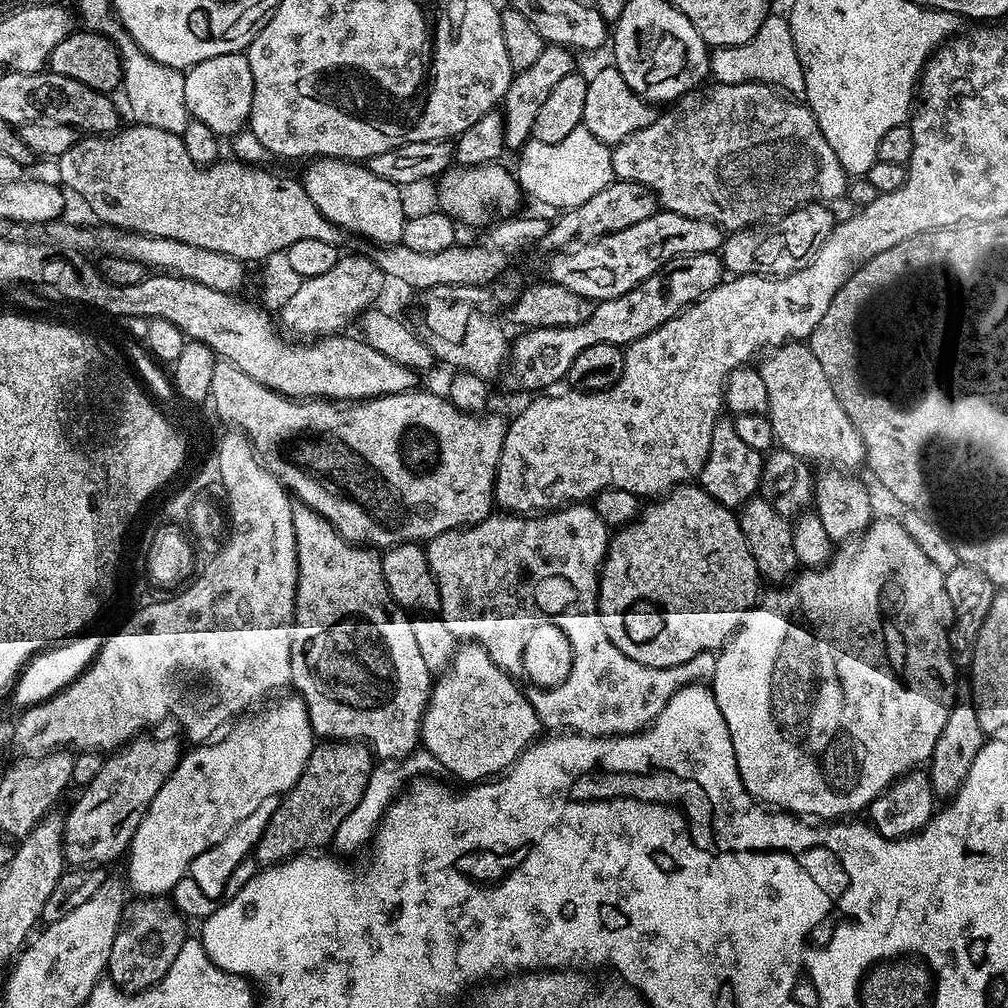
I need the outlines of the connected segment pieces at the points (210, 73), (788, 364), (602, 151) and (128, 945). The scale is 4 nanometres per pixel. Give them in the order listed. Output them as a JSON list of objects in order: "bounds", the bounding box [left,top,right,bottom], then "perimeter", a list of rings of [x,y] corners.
[{"bounds":[184,50,254,138],"perimeter":[[[234,50],[230,54],[208,56],[206,62],[193,64],[184,72],[184,81],[188,115],[193,121],[205,123],[219,138],[232,138],[237,133],[245,131],[246,125],[252,118],[254,74],[250,74],[250,62],[243,51]]]},{"bounds":[758,342,866,470],"perimeter":[[[789,342],[787,344],[780,345],[779,348],[773,348],[767,353],[768,360],[762,362],[759,361],[758,367],[762,376],[762,383],[766,386],[766,394],[768,395],[768,411],[766,413],[768,421],[772,423],[772,434],[775,443],[779,445],[781,449],[795,456],[799,456],[800,459],[807,462],[815,462],[824,464],[820,466],[827,466],[832,470],[856,470],[856,468],[865,463],[866,457],[864,455],[864,443],[862,438],[858,434],[855,424],[852,422],[851,416],[844,408],[844,404],[841,400],[836,397],[836,390],[830,386],[830,378],[826,378],[826,370],[822,370],[822,362],[818,362],[818,358],[812,352],[812,349],[808,347],[807,343],[804,342]]]},{"bounds":[514,125,615,210],"perimeter":[[[584,125],[575,127],[561,142],[544,143],[531,139],[518,156],[514,175],[521,191],[555,210],[577,208],[615,180],[609,145],[602,143]]]},{"bounds":[107,897,188,994],"perimeter":[[[143,897],[125,908],[109,956],[107,975],[111,983],[129,994],[144,992],[158,983],[176,960],[188,938],[187,923],[165,897]]]}]

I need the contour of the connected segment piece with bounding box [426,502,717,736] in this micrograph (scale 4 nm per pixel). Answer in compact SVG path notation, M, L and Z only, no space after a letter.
M581 502L579 504L565 504L564 507L556 509L555 512L546 512L537 515L535 518L525 518L520 514L493 514L487 516L485 520L479 520L476 524L469 524L463 528L451 528L449 532L438 534L433 540L427 541L426 544L428 566L434 574L436 585L438 586L438 594L440 595L439 615L443 617L450 633L453 634L457 641L471 642L484 648L490 654L492 661L504 672L520 674L524 671L523 648L526 635L524 616L530 620L529 622L548 621L554 627L560 628L563 634L566 634L566 638L569 639L570 646L573 648L573 664L570 666L570 672L566 676L566 680L553 688L533 687L527 693L528 700L534 706L541 725L548 730L563 730L568 734L579 734L582 736L631 736L634 732L643 732L645 728L651 725L652 721L658 718L658 714L662 712L666 702L670 702L670 698L676 693L677 688L685 688L687 684L711 681L714 674L716 652L703 652L694 658L690 658L690 662L679 664L678 666L647 668L642 666L642 662L634 662L634 658L626 658L626 654L622 654L622 650L618 650L618 646L614 646L614 642L610 642L610 638L606 638L606 630L602 630L600 613L596 610L596 585L598 583L600 565L604 563L604 556L608 553L609 539L610 530L604 525L602 518L598 518L598 514L592 508L591 503Z

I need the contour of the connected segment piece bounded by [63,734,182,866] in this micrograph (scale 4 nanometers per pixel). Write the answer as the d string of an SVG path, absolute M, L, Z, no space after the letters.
M144 734L123 745L122 750L109 755L103 761L95 778L83 789L80 801L69 810L64 822L64 859L72 866L108 866L111 860L125 855L128 845L134 838L134 830L138 830L138 822L146 814L150 802L154 802L154 794L166 782L166 778L176 769L180 762L182 748L172 740L160 740L152 744L151 735Z

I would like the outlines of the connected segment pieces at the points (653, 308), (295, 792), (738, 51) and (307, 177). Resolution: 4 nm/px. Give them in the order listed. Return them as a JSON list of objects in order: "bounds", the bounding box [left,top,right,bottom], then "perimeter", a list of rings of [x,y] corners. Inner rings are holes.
[{"bounds":[502,253,724,394],"perimeter":[[[717,253],[675,256],[654,274],[650,274],[650,278],[634,286],[634,290],[618,298],[599,301],[586,322],[561,328],[530,328],[521,331],[521,336],[517,340],[513,339],[510,344],[506,367],[502,372],[505,386],[512,392],[532,392],[528,394],[555,389],[552,387],[567,377],[570,362],[574,362],[574,358],[578,358],[582,350],[599,344],[627,346],[650,334],[655,328],[674,318],[683,308],[717,288],[724,275],[724,262]]]},{"bounds":[254,742,373,865],"perimeter":[[[359,742],[317,743],[298,782],[271,809],[272,817],[261,830],[260,841],[254,849],[257,865],[281,864],[309,850],[323,849],[320,848],[323,844],[331,845],[346,814],[350,814],[350,810],[362,802],[362,794],[373,767],[371,751]]]},{"bounds":[710,14,803,97],"perimeter":[[[769,14],[762,22],[758,34],[750,38],[750,42],[712,48],[710,76],[717,84],[771,84],[789,97],[803,97],[802,62],[798,62],[798,50],[794,50],[794,38],[790,34],[787,15]]]},{"bounds":[302,158,405,246],"perimeter":[[[316,158],[309,164],[312,165],[302,175],[304,189],[310,194],[310,202],[314,202],[329,222],[345,233],[353,232],[364,240],[373,240],[376,246],[400,243],[405,218],[397,185],[348,158]]]}]

